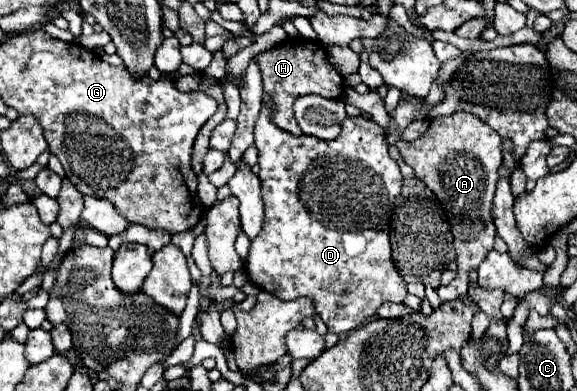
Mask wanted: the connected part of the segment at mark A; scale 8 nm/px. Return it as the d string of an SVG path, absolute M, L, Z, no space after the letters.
M454 113L448 117L432 119L426 135L422 135L416 141L398 141L396 147L400 149L404 161L416 171L416 177L420 181L424 181L426 187L432 189L432 193L438 197L438 201L446 209L450 229L454 235L458 277L450 285L438 287L436 293L440 297L440 303L444 303L448 299L450 301L458 299L468 291L468 271L476 269L486 259L486 255L492 251L492 245L494 245L496 227L490 219L490 207L492 207L492 199L494 199L494 191L496 191L496 183L498 183L498 167L502 165L502 139L494 129L490 129L478 117L474 117L470 113Z

